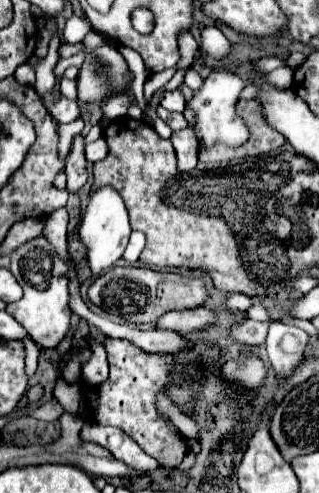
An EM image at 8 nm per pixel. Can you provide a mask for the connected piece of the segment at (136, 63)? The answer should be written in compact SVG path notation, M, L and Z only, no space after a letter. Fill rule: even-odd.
M120 46L119 51L127 61L130 71L134 75L130 86L133 95L135 95L135 99L137 99L137 105L139 105L139 107L141 107L141 111L143 111L143 121L145 121L147 125L151 125L151 127L153 127L151 117L145 113L147 101L145 101L144 97L144 83L147 79L147 70L145 68L143 59L139 53L129 47Z

